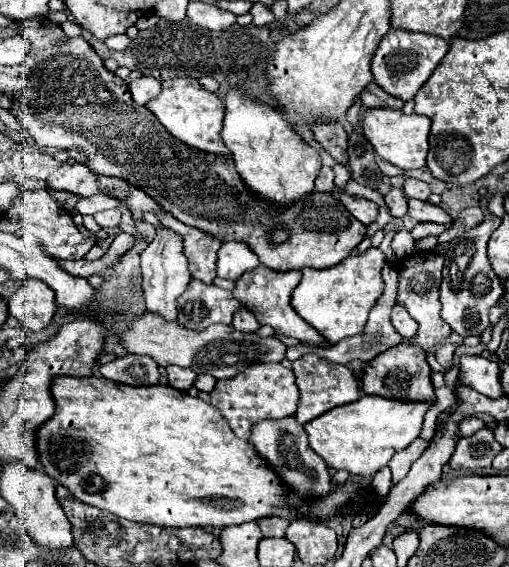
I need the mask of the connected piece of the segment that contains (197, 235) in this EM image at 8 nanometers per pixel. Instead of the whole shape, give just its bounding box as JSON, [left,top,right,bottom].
[157,213,221,283]

